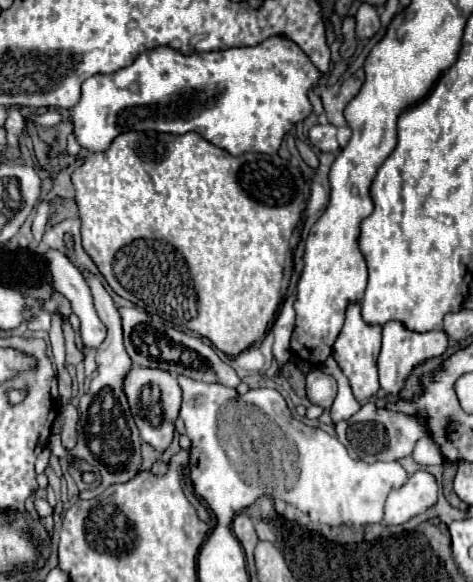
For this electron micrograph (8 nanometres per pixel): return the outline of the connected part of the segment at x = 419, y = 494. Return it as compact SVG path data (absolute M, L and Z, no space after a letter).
M423 469L415 471L415 475L411 475L403 487L389 493L381 523L387 527L407 523L411 517L427 511L437 503L437 491L437 479L431 473Z

